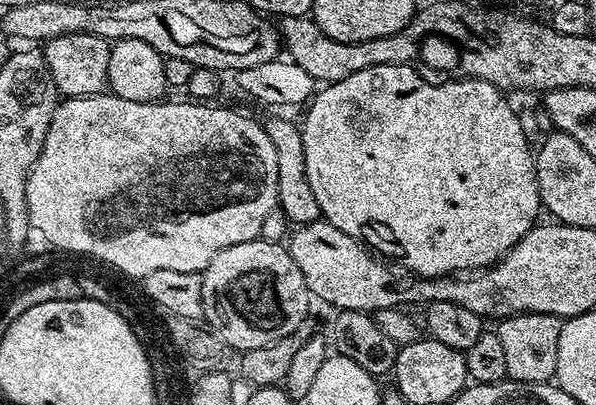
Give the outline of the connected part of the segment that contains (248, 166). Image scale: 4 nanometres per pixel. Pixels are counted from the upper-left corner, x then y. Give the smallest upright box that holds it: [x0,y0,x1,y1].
[26,93,278,277]

